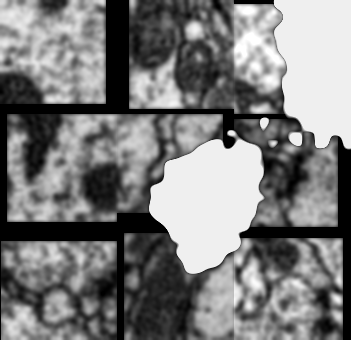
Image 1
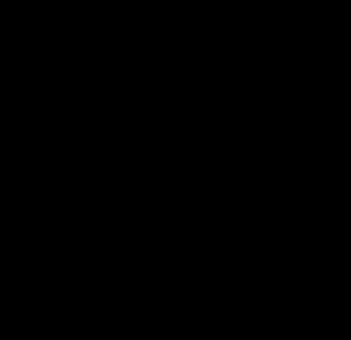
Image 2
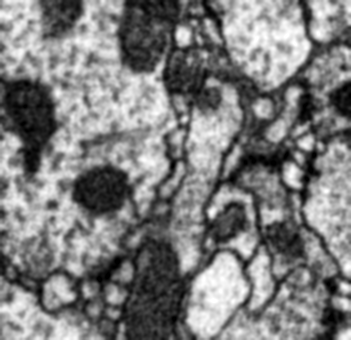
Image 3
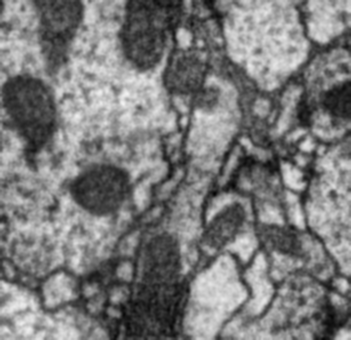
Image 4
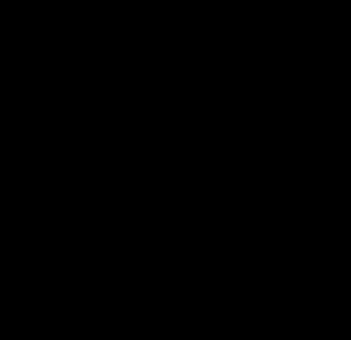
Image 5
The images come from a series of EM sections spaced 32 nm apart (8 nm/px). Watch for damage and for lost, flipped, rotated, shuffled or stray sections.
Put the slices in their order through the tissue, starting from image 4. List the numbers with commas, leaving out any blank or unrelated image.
4, 3, 1

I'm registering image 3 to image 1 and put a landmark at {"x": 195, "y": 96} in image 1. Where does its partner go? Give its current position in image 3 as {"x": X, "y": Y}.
{"x": 184, "y": 101}

